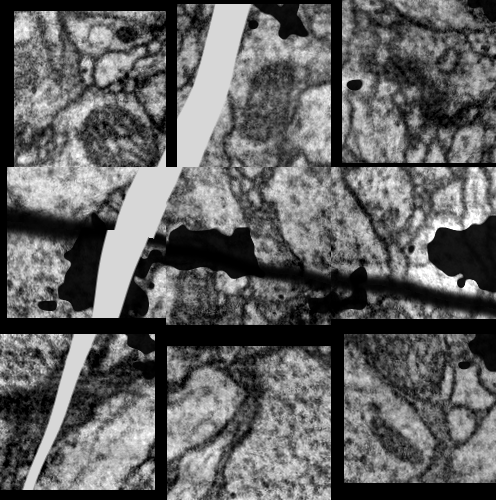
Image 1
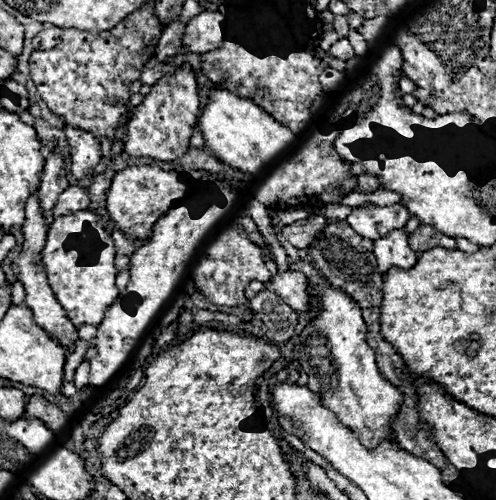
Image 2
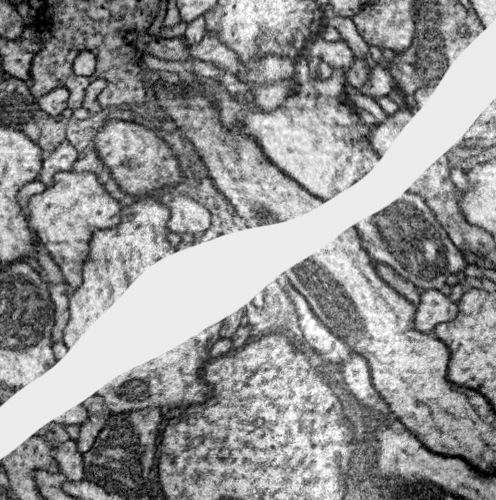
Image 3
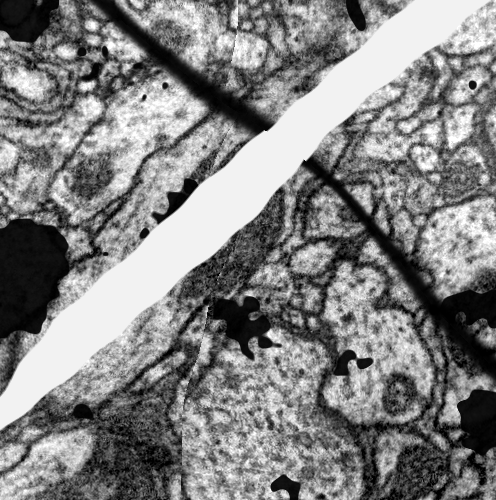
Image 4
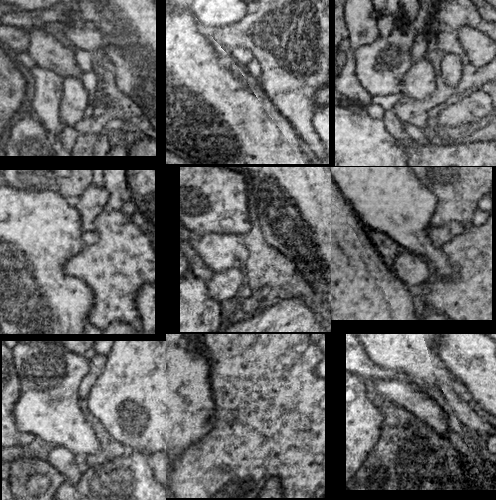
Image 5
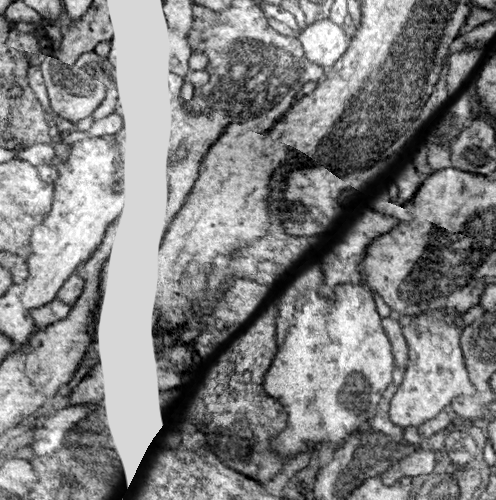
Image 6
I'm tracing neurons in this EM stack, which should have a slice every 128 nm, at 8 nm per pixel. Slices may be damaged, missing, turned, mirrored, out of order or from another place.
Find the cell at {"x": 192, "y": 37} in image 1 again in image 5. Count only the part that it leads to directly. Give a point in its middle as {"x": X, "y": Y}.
{"x": 381, "y": 67}

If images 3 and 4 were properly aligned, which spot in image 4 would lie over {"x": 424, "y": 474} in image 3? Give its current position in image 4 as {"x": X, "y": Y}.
{"x": 98, "y": 442}

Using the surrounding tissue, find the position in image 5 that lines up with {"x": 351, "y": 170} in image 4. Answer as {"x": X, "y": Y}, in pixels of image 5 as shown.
{"x": 145, "y": 130}

